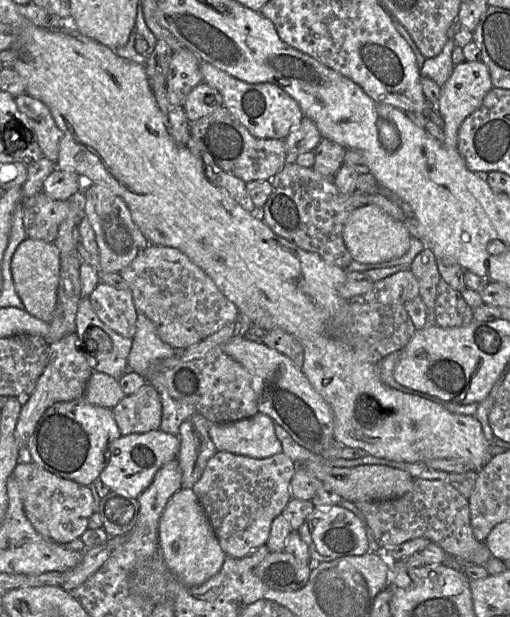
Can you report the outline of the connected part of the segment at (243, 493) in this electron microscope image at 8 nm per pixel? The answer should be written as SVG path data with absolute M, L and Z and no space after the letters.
M216 451L191 489L197 496L226 556L240 559L266 544L271 524L291 499L290 482L296 464L285 454L251 458Z

